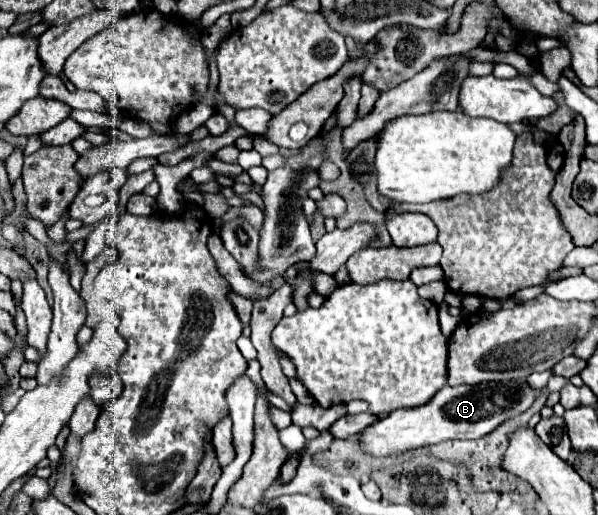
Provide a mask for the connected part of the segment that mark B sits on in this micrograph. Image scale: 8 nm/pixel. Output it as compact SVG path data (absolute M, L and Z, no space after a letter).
M526 378L508 382L486 382L478 386L444 386L426 404L414 406L410 410L394 410L386 418L380 418L374 426L368 426L362 434L360 446L374 456L390 456L452 438L476 440L490 434L490 430L496 430L506 420L526 412L536 396L538 390L534 390L526 382Z

